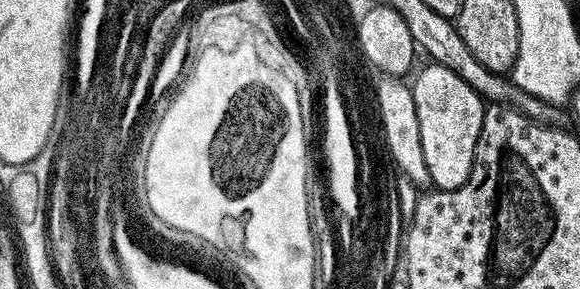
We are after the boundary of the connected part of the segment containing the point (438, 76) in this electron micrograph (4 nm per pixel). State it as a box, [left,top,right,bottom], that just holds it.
[411,62,486,191]

